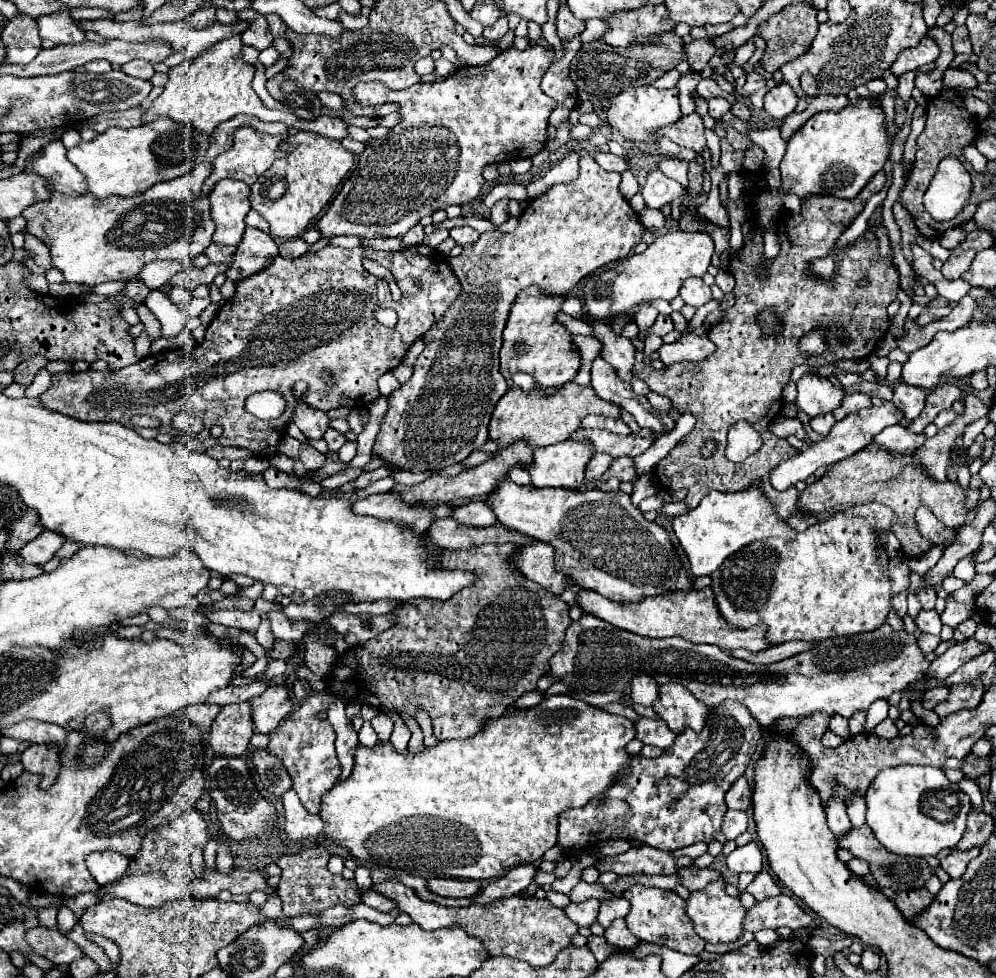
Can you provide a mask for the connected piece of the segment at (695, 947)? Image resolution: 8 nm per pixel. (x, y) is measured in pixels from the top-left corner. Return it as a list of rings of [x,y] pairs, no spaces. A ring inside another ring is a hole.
[[[633,885],[623,893],[623,897],[631,903],[631,909],[625,917],[625,925],[639,941],[665,945],[673,951],[689,953],[689,955],[699,955],[703,951],[705,941],[701,941],[701,937],[697,937],[689,917],[685,915],[685,899],[681,899],[677,893],[671,893],[665,889],[649,889],[643,885]]]

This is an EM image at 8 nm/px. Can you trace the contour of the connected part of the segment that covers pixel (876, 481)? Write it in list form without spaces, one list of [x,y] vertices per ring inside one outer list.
[[[871,443],[867,449],[861,453],[855,453],[853,457],[847,457],[845,461],[839,461],[837,465],[831,465],[827,473],[815,481],[813,485],[805,487],[805,491],[799,497],[799,509],[803,513],[813,513],[819,515],[835,505],[863,505],[863,503],[885,503],[891,507],[899,523],[891,527],[895,531],[895,537],[903,545],[903,553],[907,557],[921,557],[929,551],[931,543],[917,533],[917,523],[915,523],[915,511],[921,505],[927,505],[935,517],[945,523],[951,529],[957,529],[959,525],[965,523],[967,513],[977,505],[979,501],[979,489],[963,489],[957,481],[933,481],[933,477],[925,477],[917,465],[913,465],[911,455],[901,455],[895,457],[891,455],[883,445]]]

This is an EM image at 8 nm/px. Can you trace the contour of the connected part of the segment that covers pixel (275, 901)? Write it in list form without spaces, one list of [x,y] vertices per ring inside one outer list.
[[[277,893],[268,896],[267,901],[262,905],[263,915],[269,919],[282,917],[283,903]]]

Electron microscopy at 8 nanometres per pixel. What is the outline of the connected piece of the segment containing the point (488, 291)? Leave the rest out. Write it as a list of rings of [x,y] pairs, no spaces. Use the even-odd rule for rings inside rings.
[[[581,155],[579,177],[571,183],[553,185],[547,193],[533,197],[521,213],[515,231],[501,233],[493,229],[481,233],[477,243],[463,247],[459,257],[447,261],[461,283],[461,297],[453,301],[445,317],[425,335],[425,349],[415,361],[413,377],[387,397],[389,409],[383,417],[383,427],[377,433],[373,451],[389,465],[421,473],[461,463],[471,451],[479,449],[489,439],[487,427],[497,401],[509,389],[499,373],[499,349],[501,333],[517,295],[531,285],[539,285],[547,293],[569,293],[585,275],[607,263],[625,259],[631,247],[641,241],[643,233],[645,227],[639,215],[619,193],[619,175],[601,169],[591,155]]]

